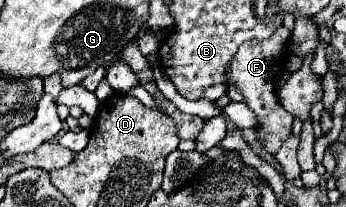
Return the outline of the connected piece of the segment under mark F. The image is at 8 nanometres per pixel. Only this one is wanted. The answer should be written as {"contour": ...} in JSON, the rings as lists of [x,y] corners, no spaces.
{"contour":[[[278,28],[278,34],[274,38],[268,38],[268,42],[248,42],[246,46],[240,46],[234,62],[230,64],[230,74],[226,74],[226,82],[234,84],[244,94],[244,104],[248,104],[260,118],[260,126],[256,128],[262,148],[268,154],[276,154],[280,146],[286,142],[286,138],[292,134],[292,114],[286,112],[278,98],[276,98],[276,80],[286,70],[286,44],[290,38],[288,28]]]}

